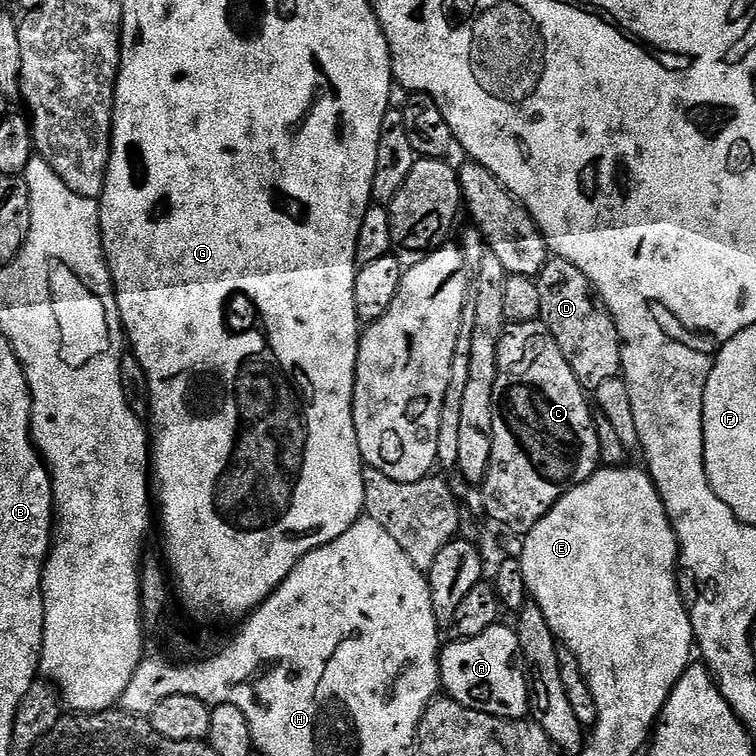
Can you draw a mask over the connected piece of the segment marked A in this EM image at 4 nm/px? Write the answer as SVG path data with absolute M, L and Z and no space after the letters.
M497 622L474 638L449 643L449 648L445 647L438 656L443 695L484 718L504 718L508 716L507 712L514 711L516 695L520 692L520 672L516 669L517 633L513 632L504 622Z

